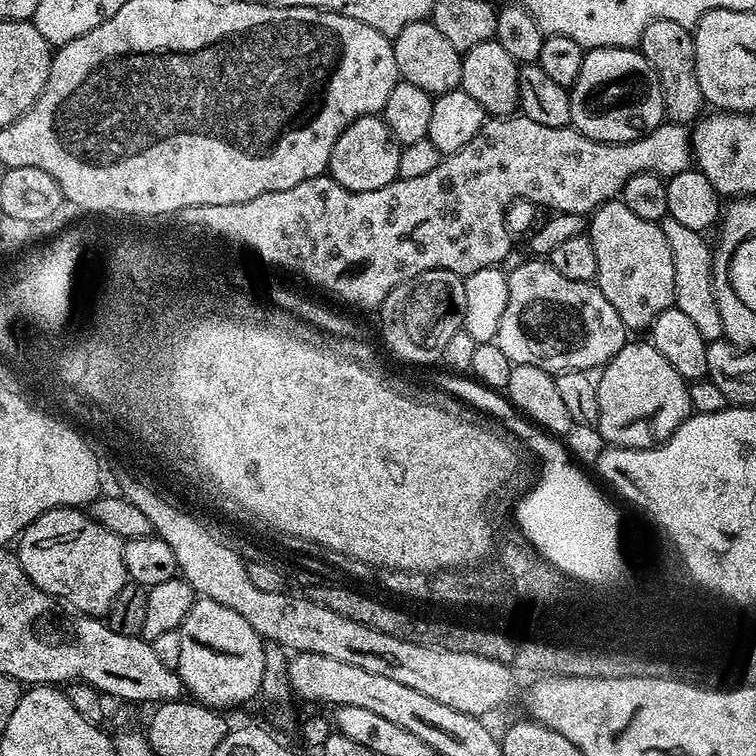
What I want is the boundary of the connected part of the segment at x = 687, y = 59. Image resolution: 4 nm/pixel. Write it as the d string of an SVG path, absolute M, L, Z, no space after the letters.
M655 20L642 30L638 50L646 62L650 62L658 78L665 117L674 124L691 125L706 108L702 86L698 86L698 70L694 66L692 32L673 20Z

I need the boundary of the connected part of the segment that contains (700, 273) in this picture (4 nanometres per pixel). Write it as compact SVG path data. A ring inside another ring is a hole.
M670 215L659 221L659 226L666 234L666 242L670 242L670 254L674 258L674 307L687 314L702 338L709 342L721 339L724 334L722 314L718 314L718 306L712 289L712 254L713 249L704 241L705 237L699 232L682 226L682 222L674 222Z

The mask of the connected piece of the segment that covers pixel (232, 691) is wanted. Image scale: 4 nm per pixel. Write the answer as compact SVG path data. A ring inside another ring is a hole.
M200 598L192 605L178 631L182 647L176 673L193 701L225 710L261 695L265 641L242 614L230 610L230 606L222 606L222 602Z

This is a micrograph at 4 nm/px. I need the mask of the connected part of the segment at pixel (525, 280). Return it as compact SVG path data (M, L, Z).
M531 259L508 272L510 298L494 342L513 364L538 366L553 374L603 368L626 343L618 310L606 302L606 294L595 283L574 282L558 274L547 259Z

